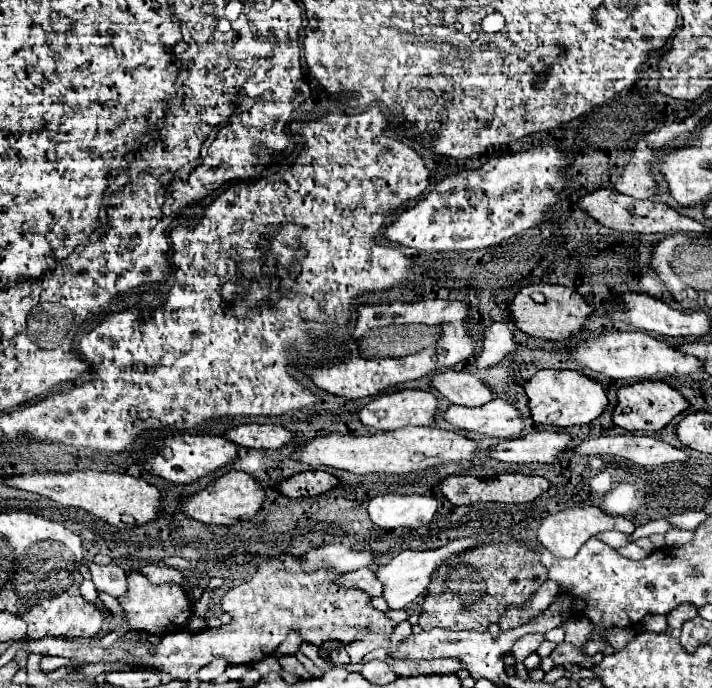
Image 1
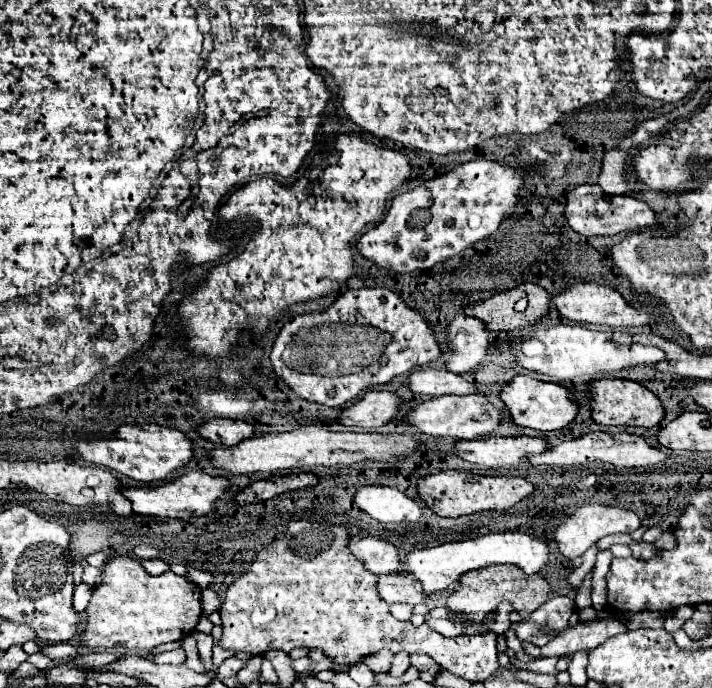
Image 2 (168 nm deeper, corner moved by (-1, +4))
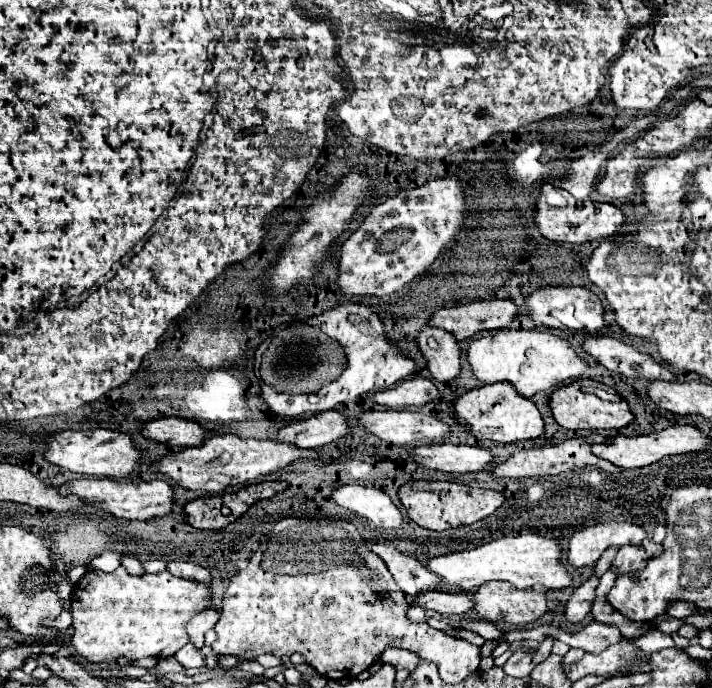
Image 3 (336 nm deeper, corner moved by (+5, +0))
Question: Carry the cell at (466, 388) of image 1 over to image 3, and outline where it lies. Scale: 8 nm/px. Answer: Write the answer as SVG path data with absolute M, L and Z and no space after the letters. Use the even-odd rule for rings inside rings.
M414 375L412 379L406 379L394 387L376 391L370 399L372 403L378 403L388 409L408 409L408 407L424 407L436 397L438 397L436 385L426 377Z

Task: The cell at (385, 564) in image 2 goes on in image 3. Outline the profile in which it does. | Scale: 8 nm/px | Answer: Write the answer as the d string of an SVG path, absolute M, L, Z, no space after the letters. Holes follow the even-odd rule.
M380 543L370 545L370 551L374 551L376 555L380 555L384 559L384 563L388 565L398 587L406 589L406 595L418 597L420 593L442 589L440 577L436 577L432 571L428 571L414 557L408 557L408 555L396 551L394 547L380 545Z

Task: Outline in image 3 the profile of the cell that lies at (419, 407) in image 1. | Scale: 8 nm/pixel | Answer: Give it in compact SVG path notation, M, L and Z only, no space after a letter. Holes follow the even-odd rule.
M326 411L304 421L284 425L278 431L280 443L292 443L300 449L316 449L328 445L348 433L348 421L340 411Z

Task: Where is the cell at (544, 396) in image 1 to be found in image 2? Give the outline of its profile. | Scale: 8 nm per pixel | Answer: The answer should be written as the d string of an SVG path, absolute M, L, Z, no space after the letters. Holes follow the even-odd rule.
M516 375L508 385L502 387L500 397L506 403L506 407L510 409L516 425L532 427L538 431L564 429L566 425L570 425L576 419L578 409L580 409L578 401L574 397L574 389L568 389L562 383L546 383L540 379L532 379L528 375Z

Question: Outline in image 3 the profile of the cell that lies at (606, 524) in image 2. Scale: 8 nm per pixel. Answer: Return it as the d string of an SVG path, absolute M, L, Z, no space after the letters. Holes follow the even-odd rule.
M610 521L604 525L582 527L570 539L568 561L574 567L594 565L608 547L640 545L646 537L646 531L634 523Z

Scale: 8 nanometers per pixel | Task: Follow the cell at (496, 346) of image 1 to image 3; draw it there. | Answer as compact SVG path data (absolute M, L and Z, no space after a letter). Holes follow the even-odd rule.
M422 327L416 343L426 359L432 379L448 383L460 373L460 343L452 333L434 327Z

